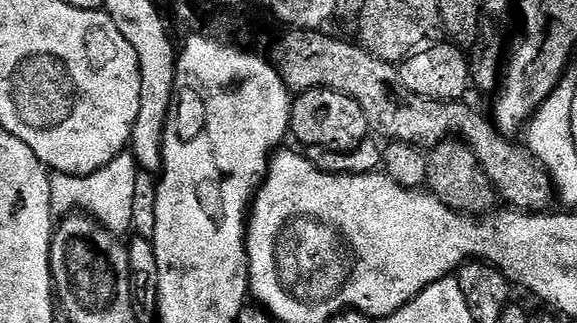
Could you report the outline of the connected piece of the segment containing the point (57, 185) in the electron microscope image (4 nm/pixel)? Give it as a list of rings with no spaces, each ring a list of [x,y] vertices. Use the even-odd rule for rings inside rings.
[[[129,152],[118,154],[112,162],[108,162],[106,166],[90,174],[54,173],[49,180],[53,213],[57,216],[69,216],[74,212],[84,212],[86,215],[96,218],[103,226],[110,228],[129,226],[133,222],[133,213],[137,210],[137,174],[139,175],[137,160]]]

